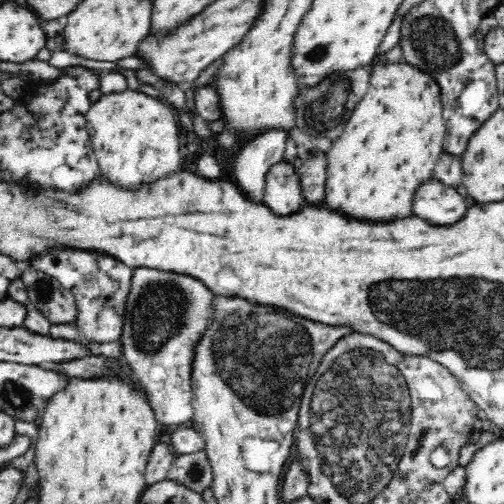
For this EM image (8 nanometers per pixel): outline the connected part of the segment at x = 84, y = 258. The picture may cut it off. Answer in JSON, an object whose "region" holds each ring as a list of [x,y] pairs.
{"region":[[[70,250],[42,254],[42,257],[32,258],[29,262],[36,269],[56,277],[74,295],[77,305],[76,323],[81,329],[83,341],[119,341],[126,320],[126,302],[131,290],[133,269],[116,261],[114,257]]]}

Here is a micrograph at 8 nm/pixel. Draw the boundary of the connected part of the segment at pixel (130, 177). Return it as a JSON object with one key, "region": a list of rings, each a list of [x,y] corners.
{"region":[[[128,87],[122,92],[100,96],[99,100],[90,103],[85,117],[99,172],[112,182],[136,186],[183,168],[176,118],[172,110],[158,98]]]}

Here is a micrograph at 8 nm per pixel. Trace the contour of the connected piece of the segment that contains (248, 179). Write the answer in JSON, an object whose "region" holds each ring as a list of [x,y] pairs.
{"region":[[[282,128],[262,132],[236,156],[233,179],[254,201],[263,200],[264,175],[268,167],[284,159],[288,132]]]}

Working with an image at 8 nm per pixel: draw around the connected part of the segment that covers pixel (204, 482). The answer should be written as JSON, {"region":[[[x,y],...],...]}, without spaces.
{"region":[[[205,451],[177,455],[172,461],[166,478],[198,493],[212,486],[213,472]]]}

